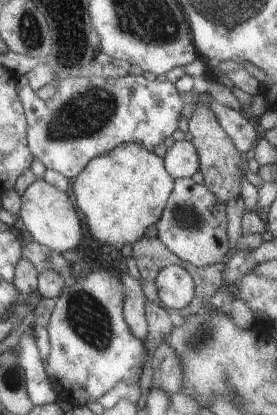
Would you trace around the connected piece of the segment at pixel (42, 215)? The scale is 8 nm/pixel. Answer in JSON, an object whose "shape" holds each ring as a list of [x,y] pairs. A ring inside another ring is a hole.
{"shape":[[[43,179],[32,182],[26,192],[22,194],[22,206],[17,216],[19,218],[19,228],[24,236],[33,238],[34,242],[40,246],[46,246],[52,252],[63,254],[78,249],[84,232],[82,224],[78,218],[78,212],[74,204],[70,202],[67,194],[50,186]]]}

